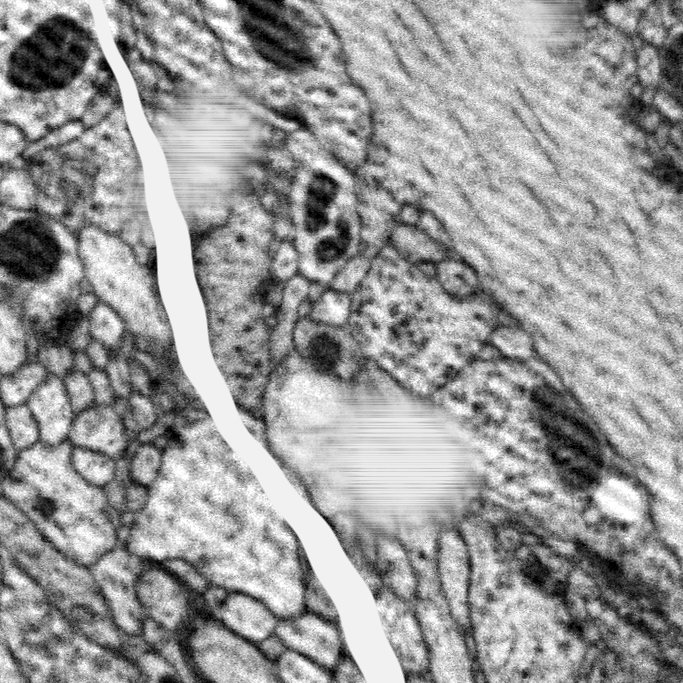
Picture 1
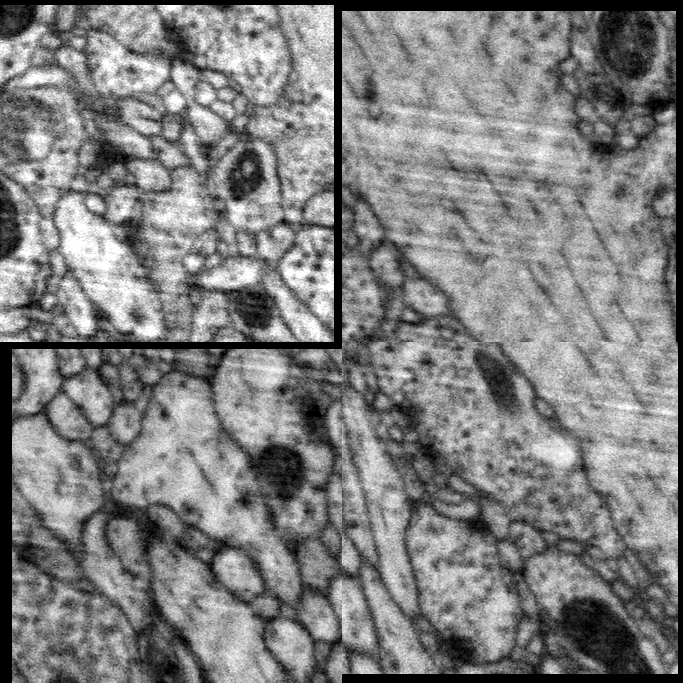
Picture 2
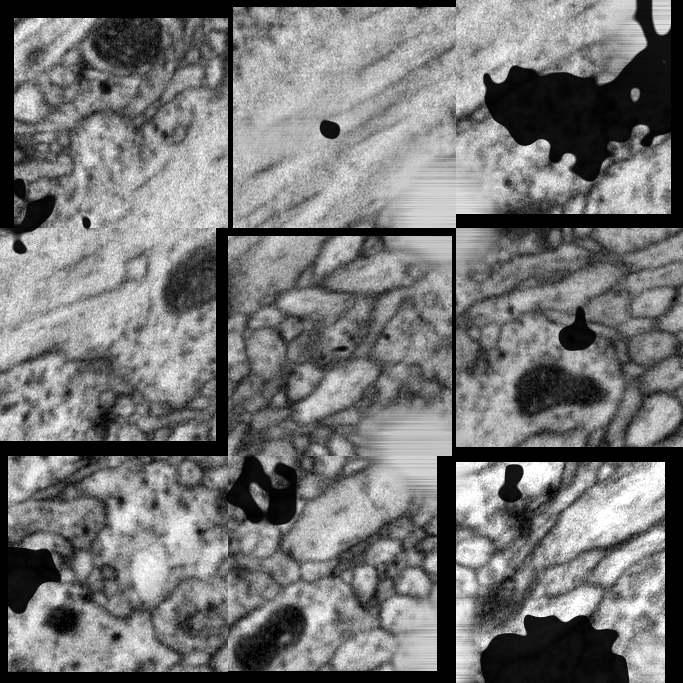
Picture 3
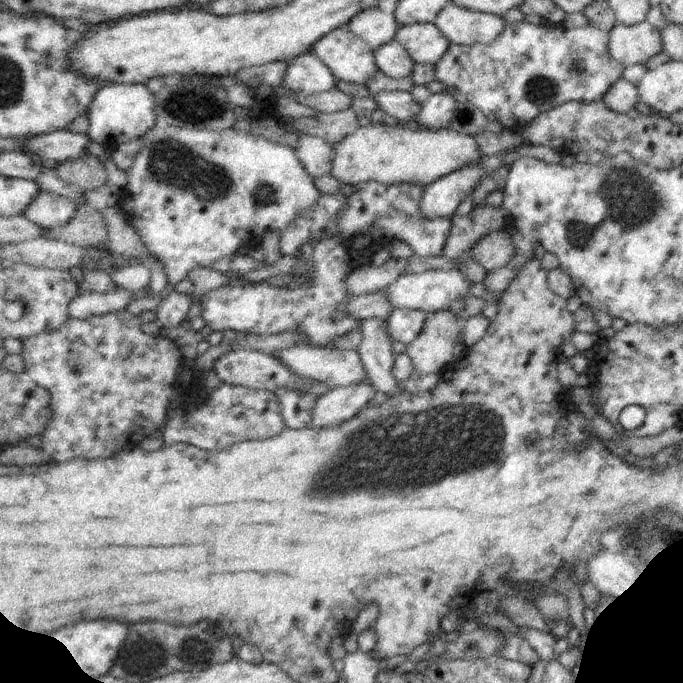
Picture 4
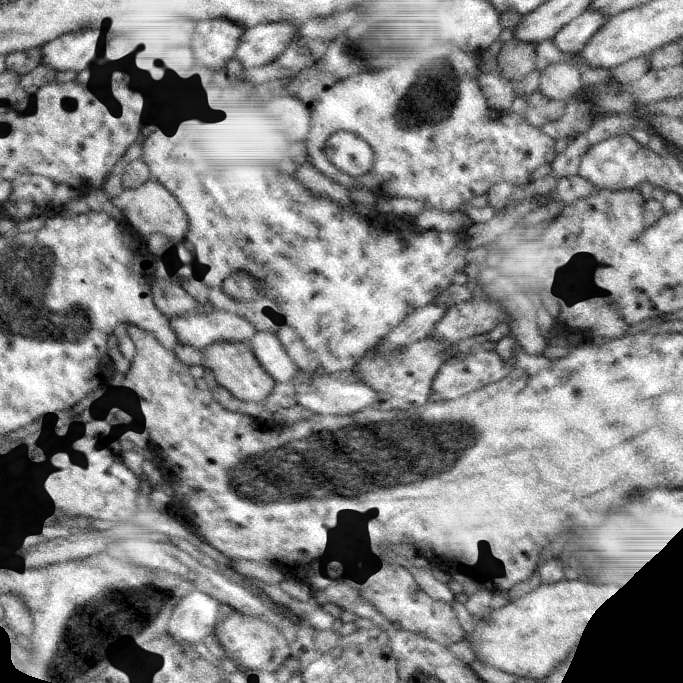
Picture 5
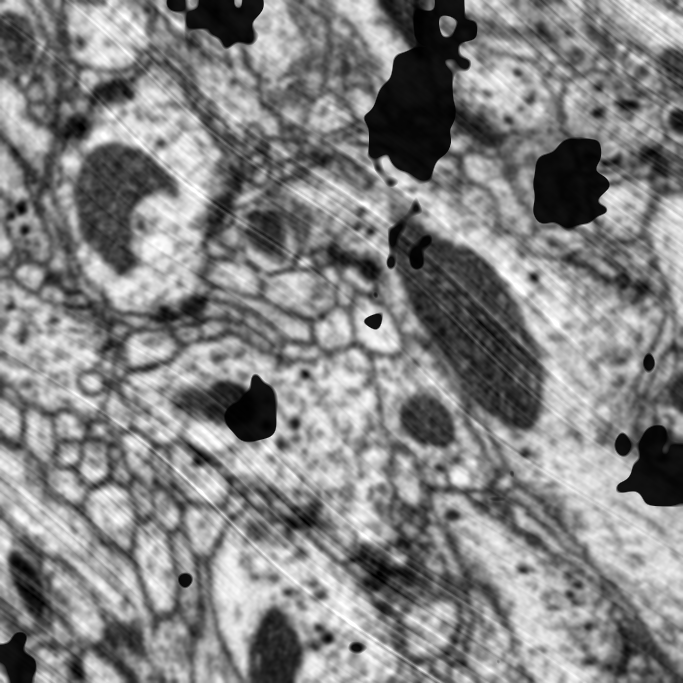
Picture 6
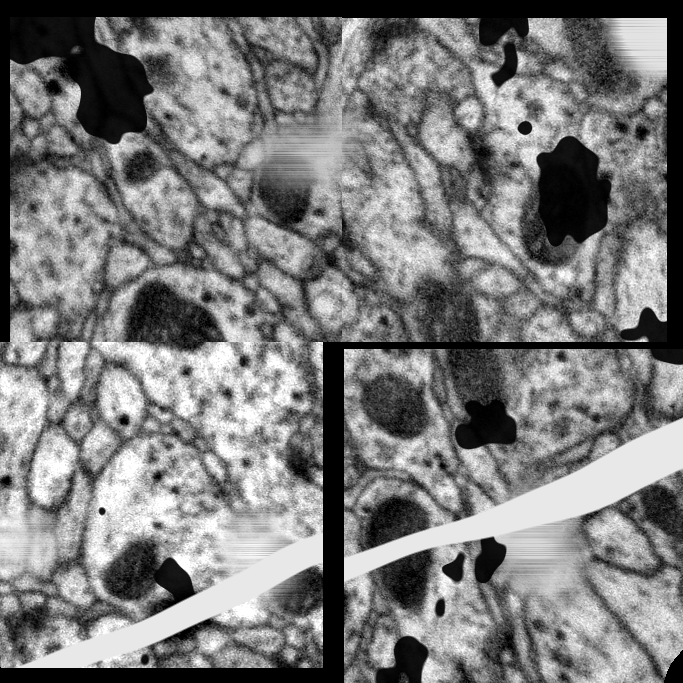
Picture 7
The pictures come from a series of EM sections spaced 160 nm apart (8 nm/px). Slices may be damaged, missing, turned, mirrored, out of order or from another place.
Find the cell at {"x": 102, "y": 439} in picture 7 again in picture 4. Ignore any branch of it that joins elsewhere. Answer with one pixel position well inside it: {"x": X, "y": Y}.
{"x": 316, "y": 154}

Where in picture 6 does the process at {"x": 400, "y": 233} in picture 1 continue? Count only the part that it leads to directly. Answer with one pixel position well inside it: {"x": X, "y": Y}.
{"x": 305, "y": 293}

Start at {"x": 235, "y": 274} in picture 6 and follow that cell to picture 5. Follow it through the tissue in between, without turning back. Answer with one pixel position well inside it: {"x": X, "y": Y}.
{"x": 197, "y": 331}

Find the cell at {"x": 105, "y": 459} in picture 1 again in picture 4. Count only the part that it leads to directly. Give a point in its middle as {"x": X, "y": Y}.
{"x": 377, "y": 27}

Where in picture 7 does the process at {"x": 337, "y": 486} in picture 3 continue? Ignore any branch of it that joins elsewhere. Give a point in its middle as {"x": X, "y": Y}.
{"x": 120, "y": 399}

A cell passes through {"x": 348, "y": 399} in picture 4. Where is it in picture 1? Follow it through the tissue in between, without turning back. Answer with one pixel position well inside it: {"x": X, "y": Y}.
{"x": 517, "y": 345}

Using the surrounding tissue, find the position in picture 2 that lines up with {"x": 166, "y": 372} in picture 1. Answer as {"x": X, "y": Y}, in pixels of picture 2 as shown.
{"x": 123, "y": 323}

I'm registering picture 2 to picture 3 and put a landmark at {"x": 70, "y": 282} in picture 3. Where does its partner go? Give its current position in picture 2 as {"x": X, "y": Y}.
{"x": 351, "y": 16}

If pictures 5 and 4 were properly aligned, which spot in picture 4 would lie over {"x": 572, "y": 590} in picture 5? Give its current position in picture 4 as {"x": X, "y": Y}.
{"x": 233, "y": 666}

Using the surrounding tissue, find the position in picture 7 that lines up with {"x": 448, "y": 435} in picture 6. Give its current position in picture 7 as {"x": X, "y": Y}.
{"x": 411, "y": 428}

